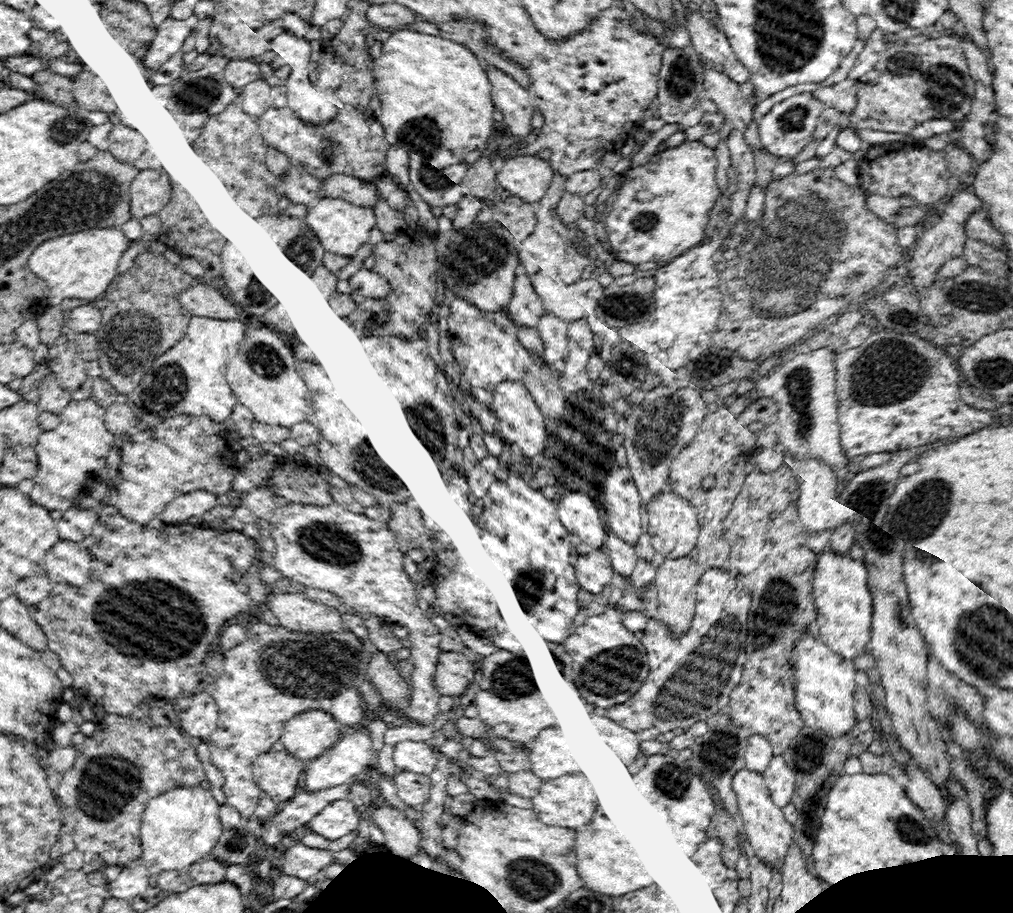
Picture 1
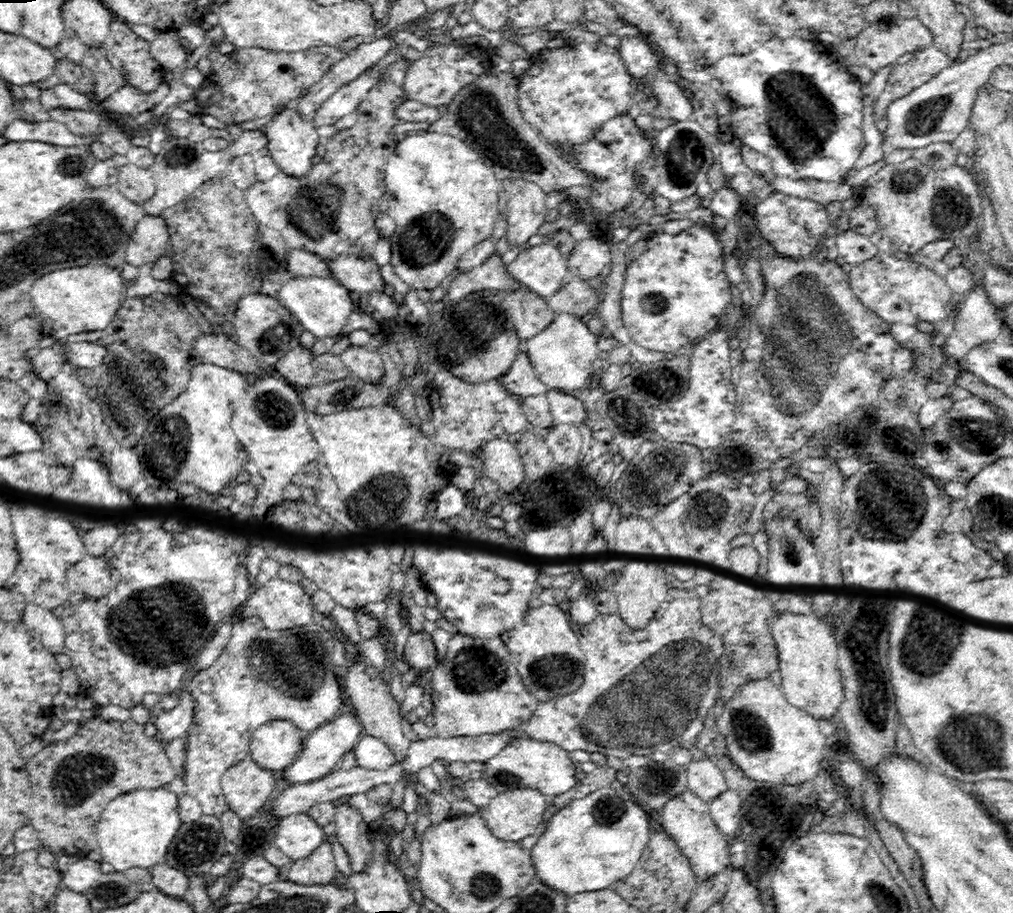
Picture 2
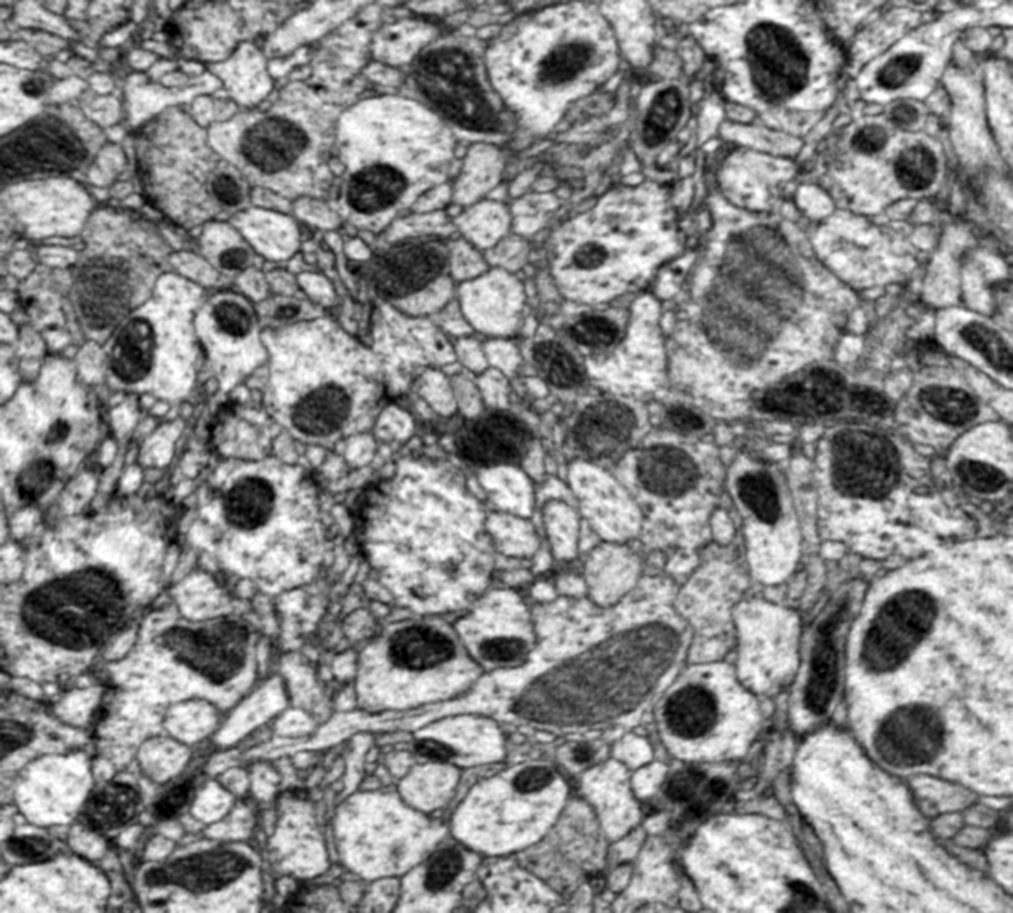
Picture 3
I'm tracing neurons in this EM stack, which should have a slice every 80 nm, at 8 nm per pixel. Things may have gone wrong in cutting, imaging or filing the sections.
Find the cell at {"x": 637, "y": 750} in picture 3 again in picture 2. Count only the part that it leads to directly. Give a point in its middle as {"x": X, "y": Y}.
{"x": 704, "y": 778}

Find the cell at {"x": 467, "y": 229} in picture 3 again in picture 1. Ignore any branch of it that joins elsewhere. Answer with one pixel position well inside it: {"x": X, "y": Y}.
{"x": 528, "y": 178}

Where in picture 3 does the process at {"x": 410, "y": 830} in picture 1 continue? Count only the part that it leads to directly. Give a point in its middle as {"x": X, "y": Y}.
{"x": 267, "y": 785}

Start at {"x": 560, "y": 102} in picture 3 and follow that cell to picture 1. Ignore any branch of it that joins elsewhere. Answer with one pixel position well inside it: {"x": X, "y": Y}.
{"x": 558, "y": 0}

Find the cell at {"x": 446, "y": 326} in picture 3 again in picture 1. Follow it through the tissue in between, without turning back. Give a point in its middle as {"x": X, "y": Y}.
{"x": 525, "y": 308}

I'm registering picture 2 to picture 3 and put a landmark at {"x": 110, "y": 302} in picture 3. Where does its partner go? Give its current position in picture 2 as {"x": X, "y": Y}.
{"x": 139, "y": 405}

